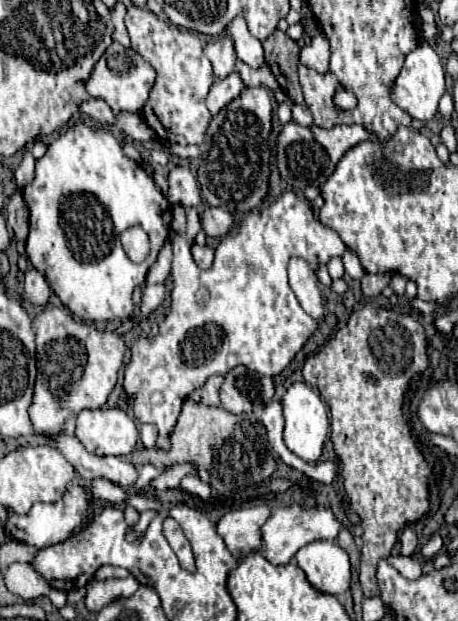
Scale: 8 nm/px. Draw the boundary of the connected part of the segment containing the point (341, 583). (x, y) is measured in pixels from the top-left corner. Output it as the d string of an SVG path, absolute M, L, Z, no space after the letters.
M318 541L318 543L310 543L310 545L302 547L302 551L298 551L298 555L296 555L296 563L306 573L312 587L316 587L318 591L324 591L330 595L348 593L348 589L350 589L350 559L348 559L346 551L342 547L338 547L334 541Z

